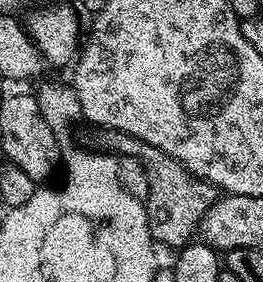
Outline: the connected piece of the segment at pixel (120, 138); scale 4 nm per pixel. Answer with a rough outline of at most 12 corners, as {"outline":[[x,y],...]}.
{"outline":[[123,132],[111,153],[148,174],[151,236],[185,248],[215,202],[214,185]]}

